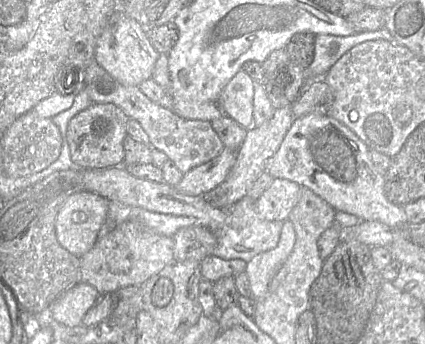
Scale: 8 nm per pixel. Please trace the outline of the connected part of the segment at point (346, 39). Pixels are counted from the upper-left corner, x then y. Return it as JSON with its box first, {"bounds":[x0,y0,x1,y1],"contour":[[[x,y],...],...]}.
{"bounds":[307,27,393,78],"contour":[[[385,27],[377,31],[358,32],[350,36],[315,35],[314,59],[307,69],[307,76],[324,78],[332,66],[353,47],[366,41],[379,39],[393,42],[392,35]]]}

